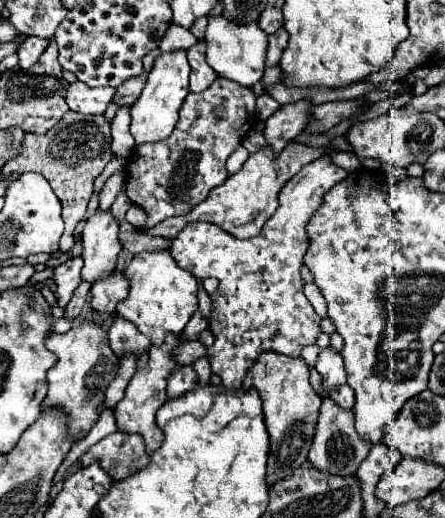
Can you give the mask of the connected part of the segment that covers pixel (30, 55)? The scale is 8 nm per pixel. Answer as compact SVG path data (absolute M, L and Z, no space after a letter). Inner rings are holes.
M34 37L34 39L24 39L24 43L18 47L16 51L18 55L18 67L20 70L28 70L28 67L32 67L38 57L44 53L46 49L46 41L40 39L40 37Z

